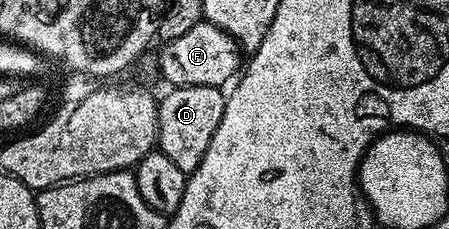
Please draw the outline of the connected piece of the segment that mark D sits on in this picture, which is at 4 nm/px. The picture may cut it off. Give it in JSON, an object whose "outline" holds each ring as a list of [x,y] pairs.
{"outline":[[[209,85],[171,87],[168,92],[164,99],[158,100],[157,147],[165,153],[165,157],[169,157],[169,161],[177,164],[177,169],[190,173],[201,165],[201,157],[205,157],[205,149],[209,149],[209,141],[213,141],[213,133],[217,133],[217,125],[221,125],[227,95],[220,88]]]}

